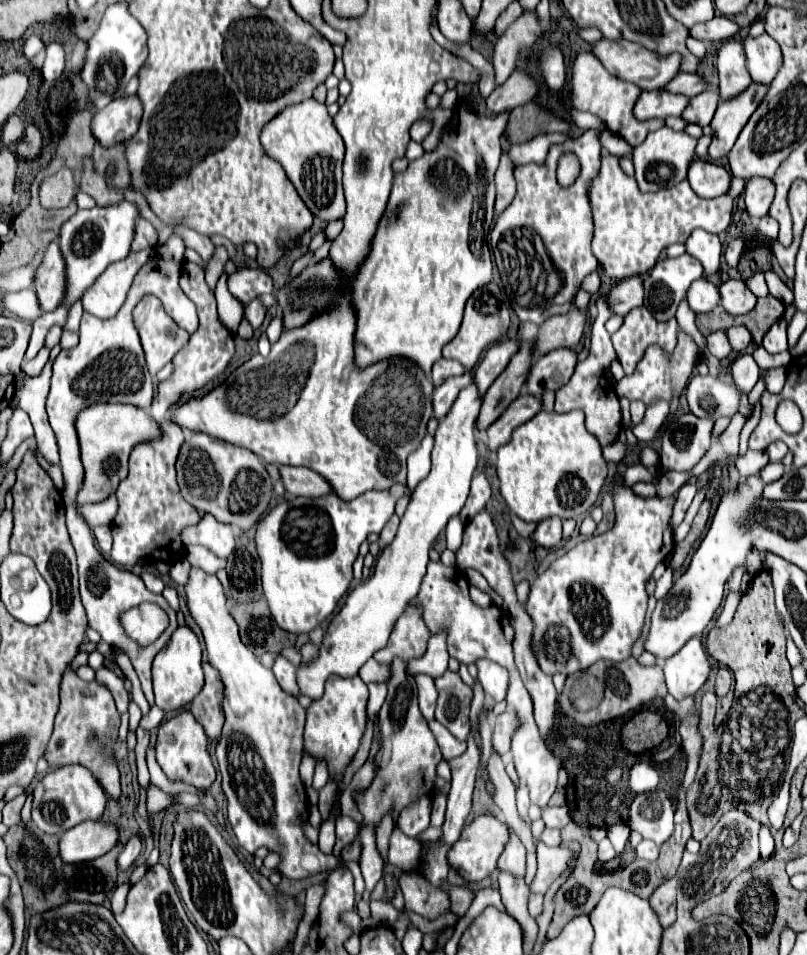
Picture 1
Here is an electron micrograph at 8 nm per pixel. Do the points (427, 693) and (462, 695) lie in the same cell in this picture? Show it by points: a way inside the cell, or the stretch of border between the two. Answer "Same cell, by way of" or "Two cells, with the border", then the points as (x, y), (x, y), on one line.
Two cells, with the border (435, 679), (435, 683), (439, 692), (439, 696), (437, 699), (437, 708), (435, 709), (435, 719)

